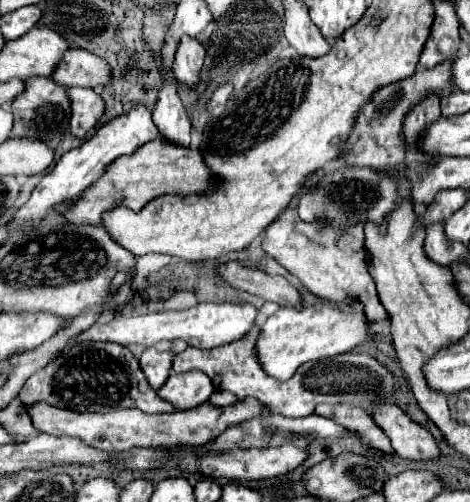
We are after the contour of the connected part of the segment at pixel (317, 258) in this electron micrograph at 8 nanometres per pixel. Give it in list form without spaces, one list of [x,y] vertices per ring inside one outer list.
[[[288,206],[286,212],[280,214],[280,218],[264,230],[262,250],[270,254],[278,264],[282,264],[290,274],[294,274],[308,290],[312,290],[322,300],[346,310],[360,302],[364,308],[364,316],[370,322],[388,318],[388,312],[378,302],[374,278],[368,272],[370,256],[364,248],[362,224],[356,224],[346,232],[332,228],[322,230],[318,222],[302,222],[298,218],[298,212],[292,206]]]

